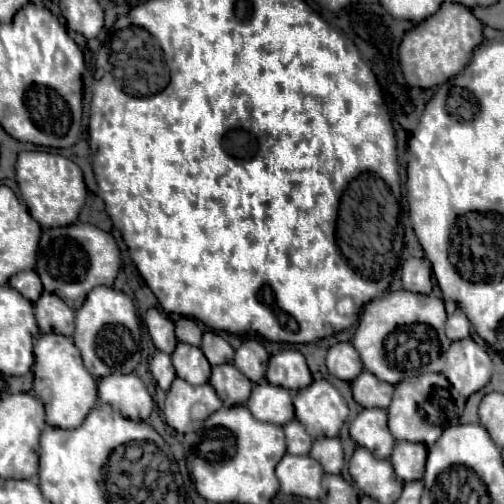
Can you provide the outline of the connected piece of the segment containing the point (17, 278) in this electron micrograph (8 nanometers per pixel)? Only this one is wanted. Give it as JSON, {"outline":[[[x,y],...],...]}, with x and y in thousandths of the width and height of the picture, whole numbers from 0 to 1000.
{"outline":[[[42,538],[42,542],[26,546],[26,550],[18,554],[18,565],[22,565],[26,573],[34,573],[50,593],[58,593],[58,597],[65,597],[65,601],[73,597],[73,589],[77,589],[81,577],[85,577],[81,554],[73,550],[69,538]]]}

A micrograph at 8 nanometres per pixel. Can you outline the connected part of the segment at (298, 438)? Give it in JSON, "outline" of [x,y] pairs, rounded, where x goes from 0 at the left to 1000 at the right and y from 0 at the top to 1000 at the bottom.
{"outline":[[[581,831],[562,851],[565,851],[565,867],[569,867],[569,899],[609,903],[613,883],[621,879],[621,867],[605,855],[605,847],[589,831]]]}

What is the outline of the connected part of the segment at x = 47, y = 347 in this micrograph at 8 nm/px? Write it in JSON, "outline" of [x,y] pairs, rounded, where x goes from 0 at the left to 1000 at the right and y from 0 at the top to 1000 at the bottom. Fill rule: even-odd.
{"outline":[[[117,661],[81,665],[69,677],[69,724],[65,724],[63,780],[89,804],[93,839],[121,851],[149,851],[169,835],[173,819],[188,808],[192,796],[192,760],[161,716],[161,700],[149,688],[141,669]]]}

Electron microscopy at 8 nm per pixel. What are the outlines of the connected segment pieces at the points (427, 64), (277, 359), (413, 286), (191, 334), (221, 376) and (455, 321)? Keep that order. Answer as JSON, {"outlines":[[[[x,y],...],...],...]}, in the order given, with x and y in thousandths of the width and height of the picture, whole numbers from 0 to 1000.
{"outlines":[[[[883,6],[875,18],[843,38],[835,50],[804,65],[792,89],[792,125],[804,161],[815,173],[851,177],[891,161],[923,137],[938,97],[958,81],[958,46],[919,10]]],[[[569,692],[538,708],[530,732],[530,756],[577,776],[593,776],[617,764],[617,740],[605,708],[589,692]]],[[[808,514],[800,522],[800,573],[819,577],[819,581],[855,581],[855,522],[847,514]]],[[[359,629],[351,641],[347,641],[347,661],[351,661],[351,673],[359,681],[375,681],[375,685],[399,685],[399,669],[403,669],[403,653],[391,645],[391,637],[383,633],[367,633]]],[[[462,720],[423,728],[415,760],[431,776],[446,808],[482,804],[494,792],[494,780],[502,772],[502,760]]],[[[907,613],[883,641],[883,657],[887,657],[887,669],[895,677],[911,677],[911,673],[923,673],[931,669],[931,657],[935,657],[935,645],[931,645],[931,633],[923,629],[923,621],[915,613]]]]}

